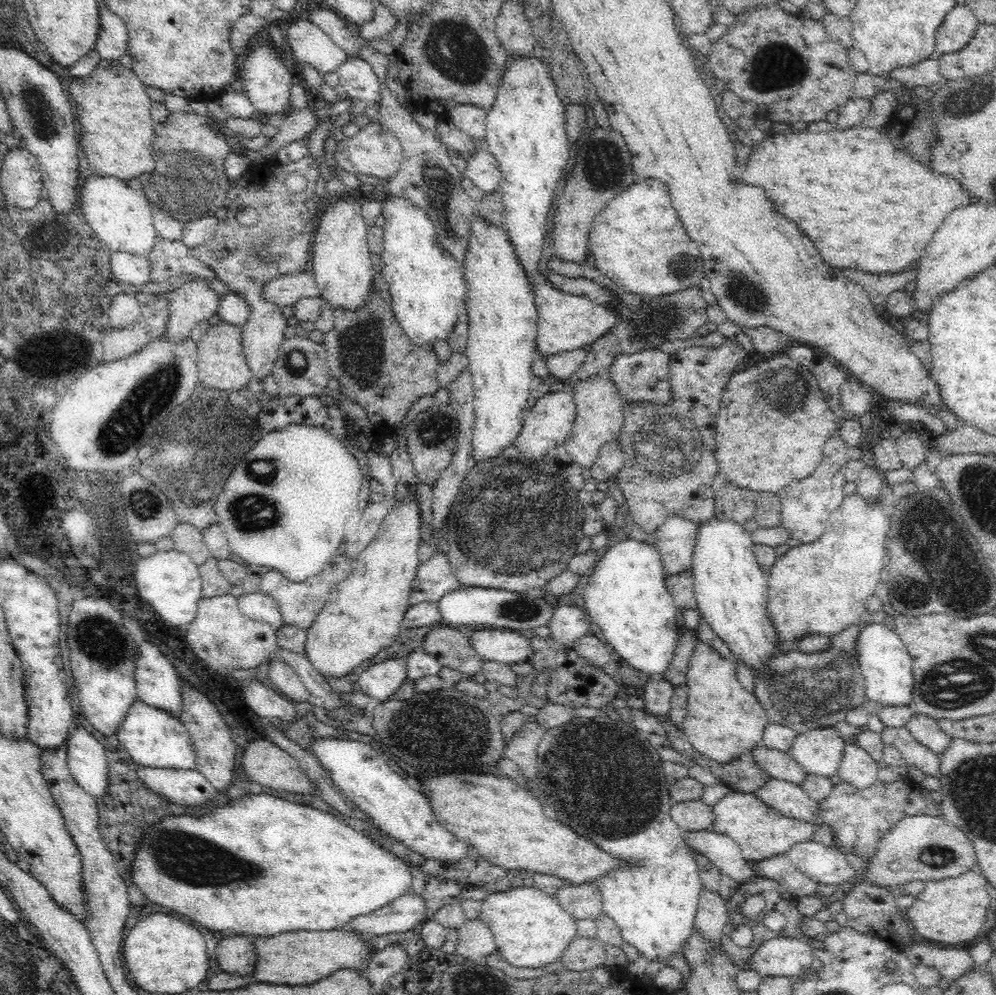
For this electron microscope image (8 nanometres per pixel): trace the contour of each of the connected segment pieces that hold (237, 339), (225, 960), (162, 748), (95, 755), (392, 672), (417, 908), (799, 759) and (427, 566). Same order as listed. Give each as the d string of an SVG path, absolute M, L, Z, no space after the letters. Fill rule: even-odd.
M220 323L210 325L197 342L199 382L205 388L214 388L227 392L242 390L254 377L248 366L241 339L241 327Z
M228 933L218 942L216 958L220 968L228 974L246 976L254 972L256 966L256 947L250 936Z
M140 699L135 700L115 735L124 750L128 750L126 754L138 766L154 769L195 769L195 752L184 723L178 717L162 709L150 707Z
M76 725L72 736L67 738L66 741L67 763L72 776L88 794L95 796L97 799L102 798L106 794L108 773L110 766L112 766L106 759L106 752L104 752L102 744L90 732L79 725Z
M405 658L383 660L371 665L355 678L356 686L372 696L377 702L390 699L405 683L407 665Z
M410 892L397 900L380 908L380 912L372 912L370 916L358 916L352 920L347 930L360 933L362 936L382 936L382 934L406 933L428 920L426 899Z
M835 727L815 728L814 730L807 730L797 734L789 753L808 775L817 774L818 776L826 776L830 779L839 771L846 743L847 739L842 738Z
M436 552L430 561L423 561L412 580L412 594L408 606L422 601L438 602L450 590L458 590L462 585L452 572L446 552Z

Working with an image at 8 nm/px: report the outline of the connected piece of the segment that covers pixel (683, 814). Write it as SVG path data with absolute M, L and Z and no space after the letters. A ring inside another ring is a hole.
M700 799L675 804L670 809L670 817L684 831L707 830L714 822L712 807Z

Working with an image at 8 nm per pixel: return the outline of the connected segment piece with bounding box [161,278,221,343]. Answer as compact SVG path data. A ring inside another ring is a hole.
M202 278L181 284L174 292L165 294L168 318L162 337L170 343L190 339L192 328L216 314L220 296L215 294Z

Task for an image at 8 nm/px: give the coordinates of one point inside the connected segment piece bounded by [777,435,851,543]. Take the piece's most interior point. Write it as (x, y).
(806, 505)

